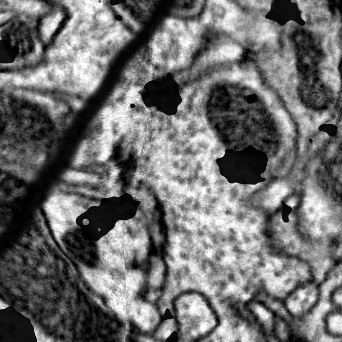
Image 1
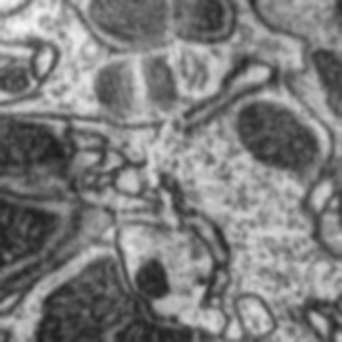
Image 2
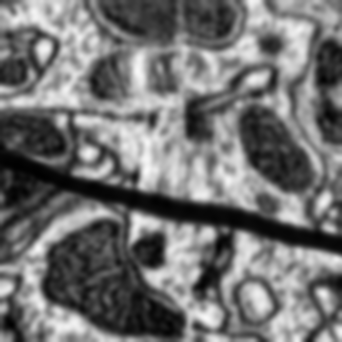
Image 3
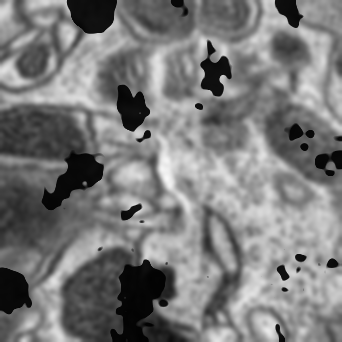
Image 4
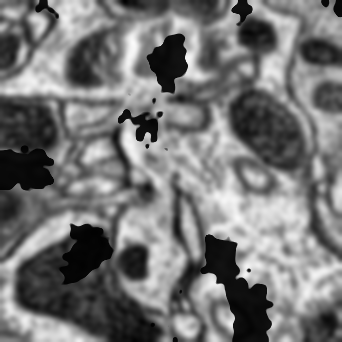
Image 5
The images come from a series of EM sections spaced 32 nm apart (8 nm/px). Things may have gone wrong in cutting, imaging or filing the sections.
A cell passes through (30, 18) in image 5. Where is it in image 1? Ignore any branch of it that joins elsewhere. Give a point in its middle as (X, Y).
(48, 28)

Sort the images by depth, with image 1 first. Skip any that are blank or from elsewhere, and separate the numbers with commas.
1, 2, 3, 4, 5

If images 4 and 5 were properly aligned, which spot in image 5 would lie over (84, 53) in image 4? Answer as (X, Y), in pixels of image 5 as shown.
(56, 43)

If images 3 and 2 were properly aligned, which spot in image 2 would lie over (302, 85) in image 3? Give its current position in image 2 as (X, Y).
(307, 81)

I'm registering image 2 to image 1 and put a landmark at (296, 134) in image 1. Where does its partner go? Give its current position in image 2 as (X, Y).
(329, 139)

